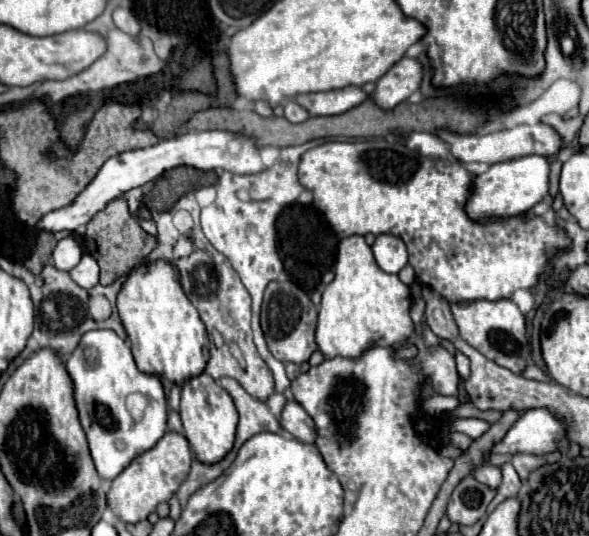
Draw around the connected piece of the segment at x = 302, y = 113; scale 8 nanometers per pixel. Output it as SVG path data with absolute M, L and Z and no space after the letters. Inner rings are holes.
M290 100L288 104L286 104L286 110L284 110L284 118L288 118L290 122L304 122L304 120L308 120L308 112L302 108L302 106L298 106L294 100Z

